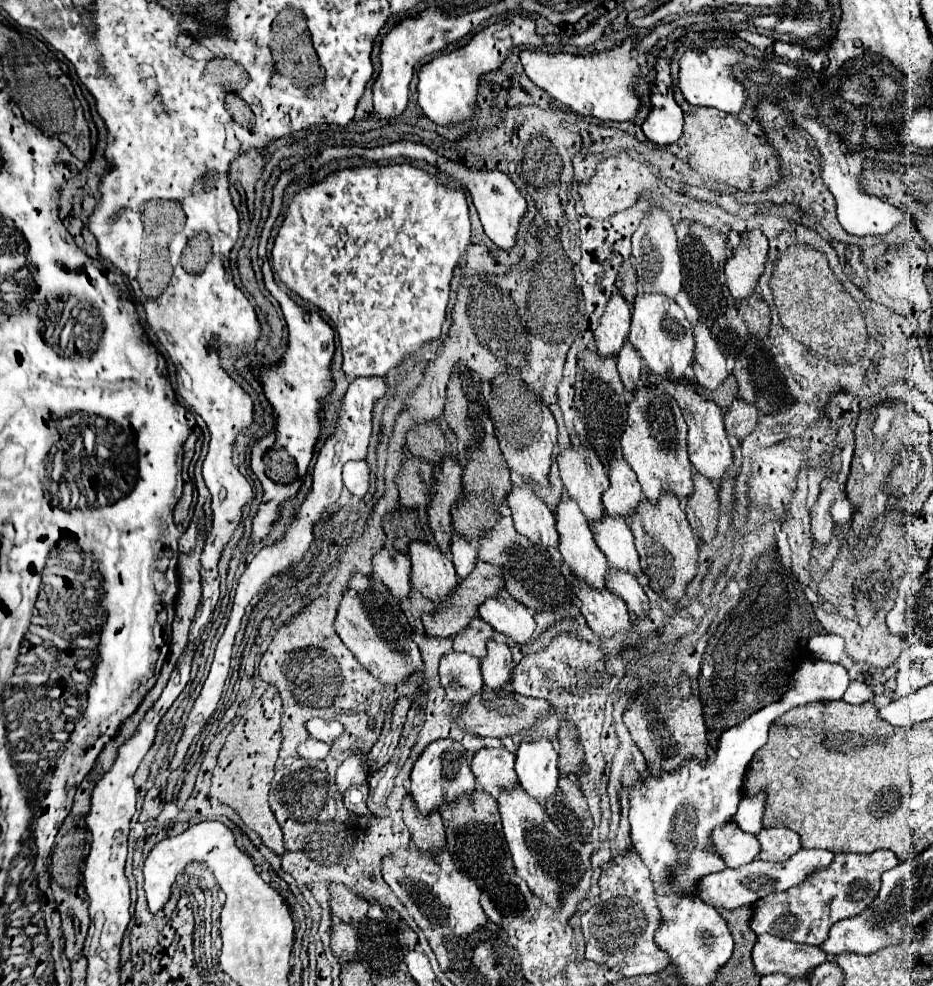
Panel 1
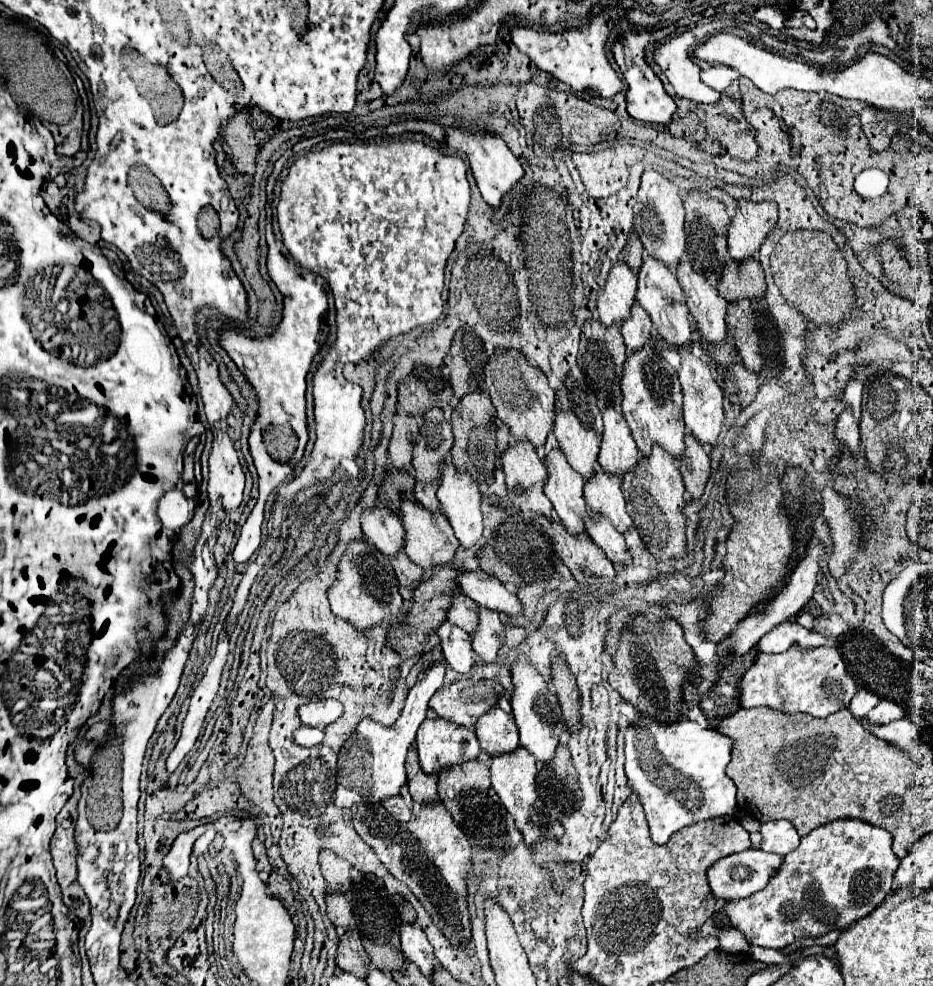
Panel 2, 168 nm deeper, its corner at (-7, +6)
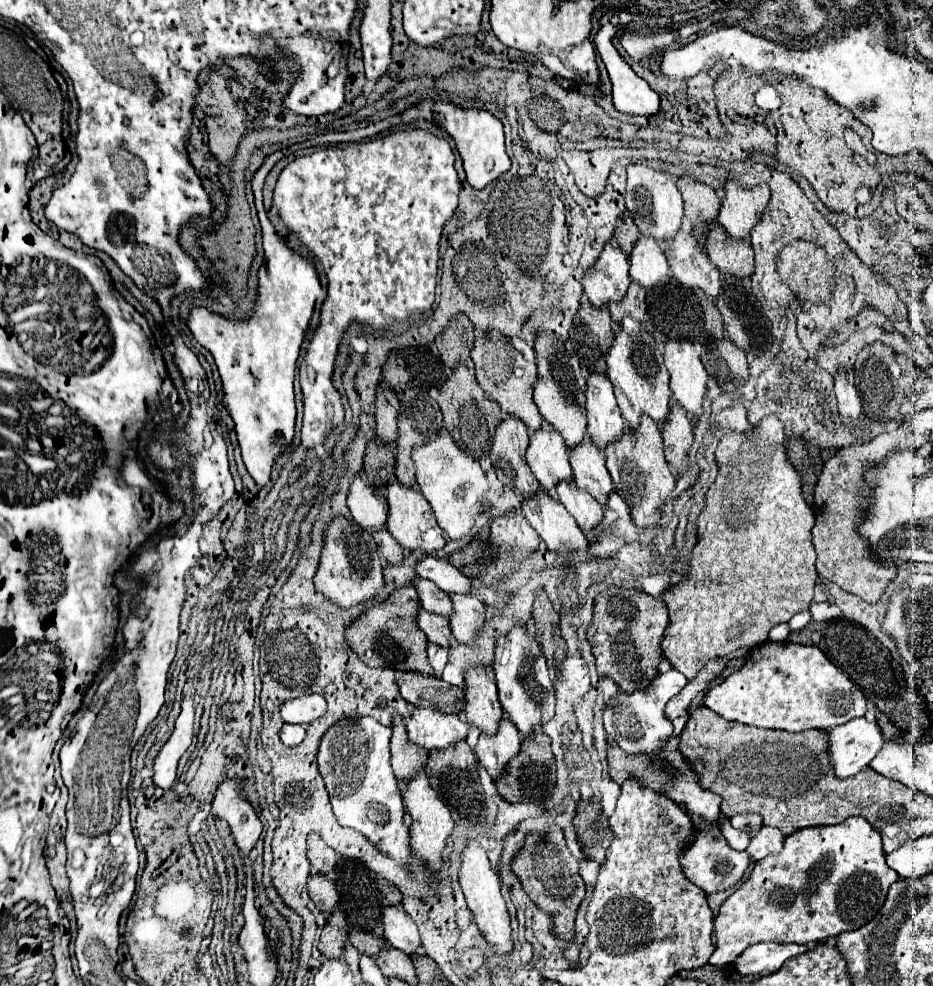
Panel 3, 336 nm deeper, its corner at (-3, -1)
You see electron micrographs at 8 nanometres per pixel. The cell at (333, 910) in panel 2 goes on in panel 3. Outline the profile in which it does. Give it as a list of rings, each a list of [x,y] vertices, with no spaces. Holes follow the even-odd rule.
[[[313,872],[313,874],[309,876],[307,890],[309,890],[309,896],[311,896],[311,900],[315,902],[315,906],[317,906],[321,912],[325,912],[327,916],[331,914],[331,910],[333,910],[333,908],[337,906],[337,902],[339,902],[339,894],[337,894],[337,890],[335,890],[335,884],[333,884],[327,876],[323,876],[323,874],[319,874],[319,872]]]

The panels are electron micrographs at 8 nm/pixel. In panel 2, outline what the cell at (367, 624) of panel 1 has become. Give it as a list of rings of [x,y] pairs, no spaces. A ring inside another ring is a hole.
[[[369,541],[349,543],[339,563],[337,579],[329,589],[329,601],[331,601],[331,611],[339,619],[351,623],[361,633],[381,625],[383,621],[391,621],[391,617],[397,617],[403,609],[403,599],[399,595],[395,571],[391,563]]]

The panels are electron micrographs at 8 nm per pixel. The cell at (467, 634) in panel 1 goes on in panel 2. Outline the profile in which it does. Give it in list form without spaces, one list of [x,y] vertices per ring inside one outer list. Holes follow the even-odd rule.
[[[459,595],[449,607],[447,619],[449,623],[461,627],[471,635],[471,631],[477,631],[477,607],[479,605],[473,603],[473,599],[469,599],[467,595]]]

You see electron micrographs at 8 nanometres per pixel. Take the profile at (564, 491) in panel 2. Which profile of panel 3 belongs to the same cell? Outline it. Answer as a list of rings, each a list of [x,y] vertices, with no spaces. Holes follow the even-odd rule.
[[[543,422],[541,428],[533,432],[525,458],[533,474],[537,476],[539,484],[547,492],[553,490],[559,480],[567,482],[573,480],[573,470],[569,464],[569,450],[565,446],[565,440],[547,422]]]

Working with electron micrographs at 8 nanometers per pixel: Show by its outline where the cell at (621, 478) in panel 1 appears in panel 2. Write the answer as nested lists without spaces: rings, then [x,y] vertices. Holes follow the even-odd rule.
[[[615,405],[605,407],[603,423],[605,423],[603,443],[601,443],[601,455],[597,459],[601,469],[617,477],[633,473],[641,455],[637,451],[637,445],[631,437],[623,413]]]

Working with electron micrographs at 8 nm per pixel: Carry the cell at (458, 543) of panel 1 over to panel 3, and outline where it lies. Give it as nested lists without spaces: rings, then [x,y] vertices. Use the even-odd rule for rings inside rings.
[[[443,428],[435,440],[421,446],[413,446],[413,462],[417,486],[437,516],[437,524],[447,532],[449,538],[457,540],[469,534],[475,524],[475,510],[479,508],[481,496],[489,490],[489,482],[477,458],[453,442],[451,434]]]

